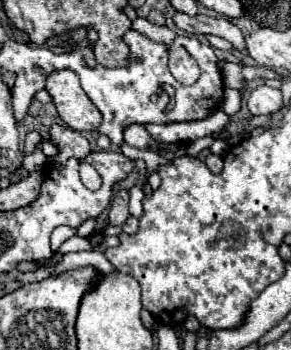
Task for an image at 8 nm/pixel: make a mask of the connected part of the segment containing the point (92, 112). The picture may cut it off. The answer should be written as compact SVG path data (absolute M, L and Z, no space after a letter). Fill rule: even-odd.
M70 69L54 71L46 77L46 91L50 93L60 119L74 131L94 131L100 127L102 115L80 87L80 79Z

